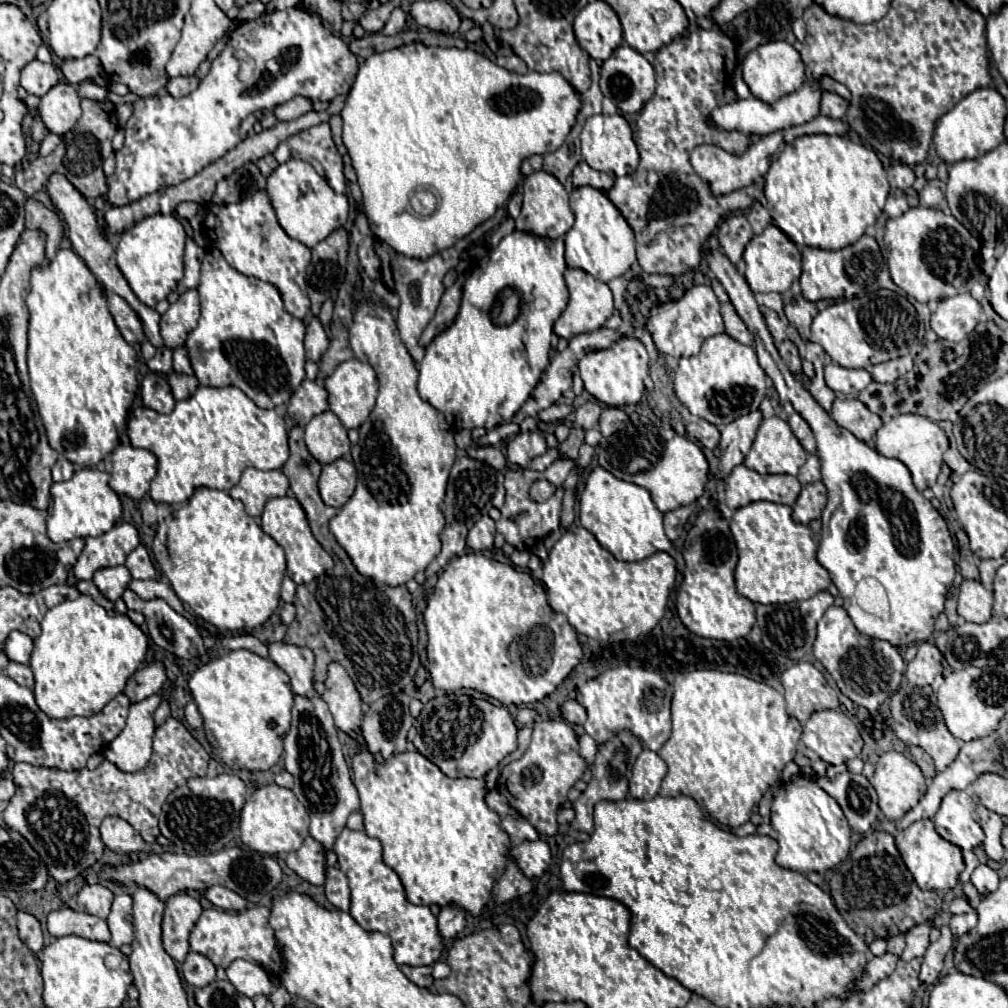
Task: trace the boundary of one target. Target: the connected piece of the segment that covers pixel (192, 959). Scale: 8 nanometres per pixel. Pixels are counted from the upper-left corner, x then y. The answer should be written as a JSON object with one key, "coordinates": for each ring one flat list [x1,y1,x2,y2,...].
{"coordinates":[[190,951,182,965,182,975,190,985,204,987,216,979,216,967,208,957]]}

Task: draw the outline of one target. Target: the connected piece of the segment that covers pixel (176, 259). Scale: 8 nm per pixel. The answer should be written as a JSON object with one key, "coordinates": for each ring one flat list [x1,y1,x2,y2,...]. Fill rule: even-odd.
{"coordinates":[[162,213,146,217,144,221,136,223,132,229,122,233,122,239,116,249,118,267,124,273,136,297,148,307,154,307,158,301,166,299,166,295,174,291,180,279,184,277,182,267,184,241,186,231,182,223,174,215,162,215]]}

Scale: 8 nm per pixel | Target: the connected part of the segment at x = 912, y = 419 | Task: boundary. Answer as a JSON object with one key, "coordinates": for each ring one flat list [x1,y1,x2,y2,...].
{"coordinates":[[912,413,894,417,892,421,884,423,876,433,876,451,884,457,894,457,902,461,910,469,918,491,924,491,926,487,936,483,938,473,942,469,942,455,946,449,948,449,948,437,938,427,938,423,932,423,926,417]]}

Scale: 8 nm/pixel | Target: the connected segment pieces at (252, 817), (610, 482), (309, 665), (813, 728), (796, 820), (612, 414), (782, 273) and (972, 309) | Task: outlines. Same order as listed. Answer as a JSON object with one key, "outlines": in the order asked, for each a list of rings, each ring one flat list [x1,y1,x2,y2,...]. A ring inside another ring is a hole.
{"outlines":[[[276,783,258,787,246,801,240,815,240,839,246,847,266,855,278,855,300,849,308,835,308,813,290,789,278,787]],[[596,467,590,473,586,489,580,495,580,523,618,561,640,561,656,551,672,549,672,543,662,529,662,513,652,503,650,493,644,487,616,479,602,467]],[[272,643,268,645,268,649,270,649,270,659,288,673,292,681,292,693,302,697,314,697,316,695,312,687,314,653,306,647,284,645,284,643]],[[816,711,810,715,804,729,818,739,814,753,830,765,842,765,862,751,860,733,852,719,842,711]],[[800,777,798,781,784,783,772,803,772,829,778,833,780,845,776,863,784,869,800,873,826,873,846,859,850,849,850,827,840,805,822,789,812,777]],[[606,407,600,415,600,433,604,437,614,435,616,431,624,429,626,425,630,425,630,417,626,415,624,409,616,409,616,407]],[[768,225,764,229,764,233,752,237,752,241,746,245,744,261,746,261,744,277,754,293,770,293,770,291,784,293,784,291,788,291,790,285,800,277,800,267,802,267,800,251,776,225]],[[970,293,954,295,938,303,938,309,932,313,930,325,938,337,946,341,962,341,976,327,980,311,980,303]]]}

